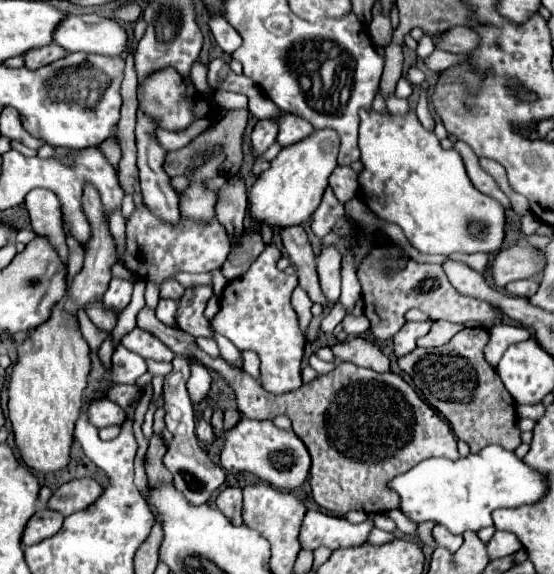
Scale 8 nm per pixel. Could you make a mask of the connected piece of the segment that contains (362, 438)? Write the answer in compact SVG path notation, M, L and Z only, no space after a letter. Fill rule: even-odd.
M144 306L138 316L136 316L136 326L142 330L148 330L154 334L158 340L162 340L176 356L188 354L198 358L204 366L220 372L230 388L236 394L238 410L246 418L274 418L278 414L286 414L292 420L292 428L298 434L298 438L306 444L310 456L312 456L312 468L310 468L310 486L312 486L312 498L316 500L318 506L326 506L330 512L338 512L340 516L350 512L350 510L362 510L366 514L382 514L392 508L400 508L400 496L388 488L388 482L396 478L398 474L408 472L416 464L420 464L426 458L448 458L448 460L458 460L458 448L456 448L456 436L450 430L450 424L440 418L398 374L386 372L378 374L368 368L358 368L354 364L340 362L332 372L314 378L310 384L302 384L298 390L286 392L286 394L270 394L262 388L260 382L244 370L234 370L224 358L212 358L204 354L194 342L192 336L170 328L162 324L156 316L154 310ZM336 398L336 410L328 410Z

